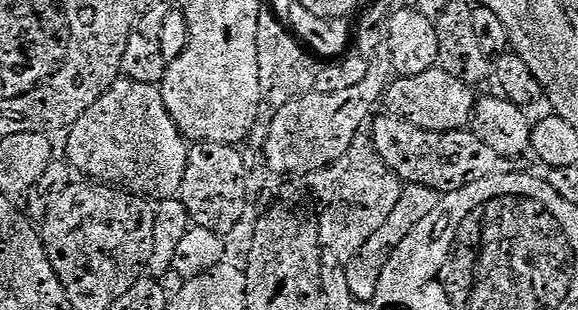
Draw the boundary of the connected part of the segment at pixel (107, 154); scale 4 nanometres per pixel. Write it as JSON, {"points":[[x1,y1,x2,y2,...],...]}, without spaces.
{"points":[[130,77,118,78,117,82,109,86,109,89,104,91,95,105,88,107,84,113,81,114,72,125,68,128,69,140,65,143,65,151,69,154,69,163,77,171,82,171,82,176,88,177,90,180,106,185,112,185,118,189,124,189,130,193,136,193,141,197,148,197,150,200,158,201,157,199,169,199,180,192,183,185,183,175,187,169,187,157,189,156,190,144,187,142,184,135,175,125,175,121,171,117,171,113,167,113,167,105,163,101,161,96,160,86,152,83,141,83,139,80,132,79]]}

